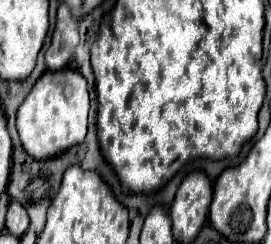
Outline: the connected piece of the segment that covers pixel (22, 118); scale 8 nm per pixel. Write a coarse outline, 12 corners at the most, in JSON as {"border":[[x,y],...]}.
{"border":[[47,70],[17,110],[25,152],[53,158],[87,134],[89,94]]}

